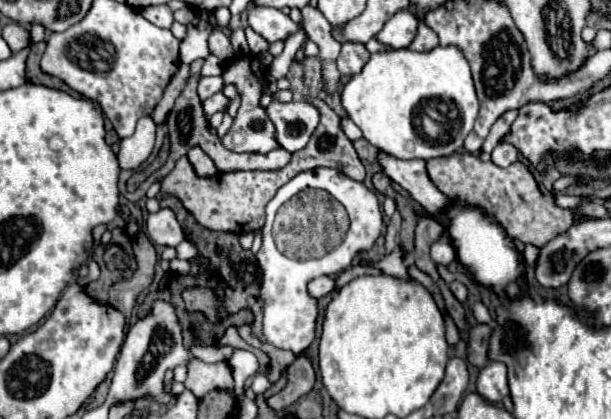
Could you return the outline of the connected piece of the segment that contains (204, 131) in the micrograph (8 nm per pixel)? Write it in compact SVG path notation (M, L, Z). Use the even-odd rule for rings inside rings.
M196 60L196 62L190 64L190 68L192 68L190 80L188 80L188 84L186 84L182 96L178 96L174 108L170 110L166 122L162 124L162 126L164 126L164 134L170 138L170 154L168 154L166 164L164 164L158 172L154 172L154 174L150 176L150 182L156 182L156 180L162 180L164 176L168 176L168 174L172 172L176 160L182 158L182 156L186 156L188 150L194 148L194 146L204 148L204 152L214 160L214 164L216 164L216 168L218 168L220 172L236 172L236 170L280 170L280 168L284 168L284 166L290 162L290 158L292 158L292 154L286 152L284 148L276 148L276 150L272 150L272 152L268 152L268 154L238 154L238 152L232 152L232 150L224 148L222 142L220 142L220 138L210 132L210 126L208 126L206 118L204 118L204 110L202 110L200 98L198 98L198 94L196 94L196 82L198 82L198 78L200 78L200 68L202 68L202 64L204 64L204 60Z

